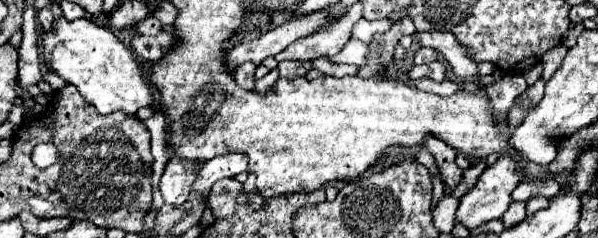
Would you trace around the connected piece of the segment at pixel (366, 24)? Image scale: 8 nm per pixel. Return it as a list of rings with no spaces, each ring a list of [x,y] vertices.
[[[360,19],[353,27],[351,37],[369,44],[376,33],[384,33],[390,29],[392,23],[389,19],[368,21]]]

